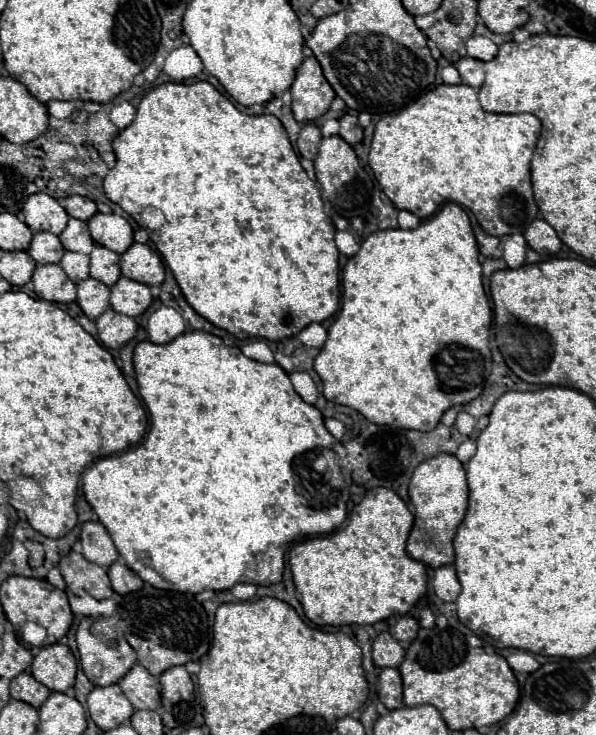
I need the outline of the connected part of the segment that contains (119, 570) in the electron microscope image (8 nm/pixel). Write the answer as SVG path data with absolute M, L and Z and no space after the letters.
M113 562L109 568L107 568L107 574L109 574L109 580L111 580L111 586L117 594L123 594L123 592L133 592L137 588L141 588L143 580L131 572L123 562Z

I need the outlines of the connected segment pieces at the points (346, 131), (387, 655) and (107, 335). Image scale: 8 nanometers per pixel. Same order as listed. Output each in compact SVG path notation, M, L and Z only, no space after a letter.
M345 114L343 118L341 118L341 138L347 142L347 144L359 144L361 142L361 138L363 138L363 130L359 128L359 124L357 124L357 118L355 116L351 116L351 114Z
M381 632L375 640L373 640L373 650L371 650L371 654L373 654L373 662L377 664L377 666L391 666L391 668L395 668L395 666L399 666L399 662L401 662L401 658L403 658L403 650L399 648L399 644L387 634L387 632Z
M107 308L95 322L97 326L97 336L107 348L117 348L123 342L131 340L135 334L135 320L119 314L111 308Z

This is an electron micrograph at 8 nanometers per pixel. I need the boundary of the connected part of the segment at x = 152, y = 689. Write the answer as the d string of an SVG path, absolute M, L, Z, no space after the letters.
M135 664L119 682L123 696L137 710L155 710L159 698L159 680L151 676L143 666Z

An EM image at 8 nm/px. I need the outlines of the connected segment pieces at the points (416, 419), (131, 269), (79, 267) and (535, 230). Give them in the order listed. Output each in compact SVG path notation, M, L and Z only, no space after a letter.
M445 202L443 208L437 212L437 216L433 216L433 220L427 220L413 230L399 228L399 230L373 232L361 244L357 256L351 258L342 269L343 296L340 309L328 329L329 338L327 338L323 350L317 354L317 358L313 362L313 368L323 382L323 396L331 402L337 402L337 404L343 404L343 406L349 406L349 408L361 412L373 424L399 426L405 430L433 430L441 422L441 416L447 408L461 406L461 404L467 404L467 402L479 398L485 388L485 382L491 374L491 366L493 366L489 340L487 340L487 336L489 336L487 326L489 326L491 310L489 310L487 296L483 294L483 288L481 288L481 274L483 272L481 272L481 264L477 260L477 242L473 238L469 218L455 202Z
M133 242L121 254L119 268L125 278L131 278L135 282L143 282L147 286L163 282L163 262L147 244Z
M65 252L61 260L61 268L67 274L67 278L71 278L71 282L79 284L89 276L89 256L79 252Z
M535 218L531 226L525 230L525 240L527 240L527 246L535 252L555 254L561 248L561 240L557 238L555 230L545 220L539 220L539 218Z

